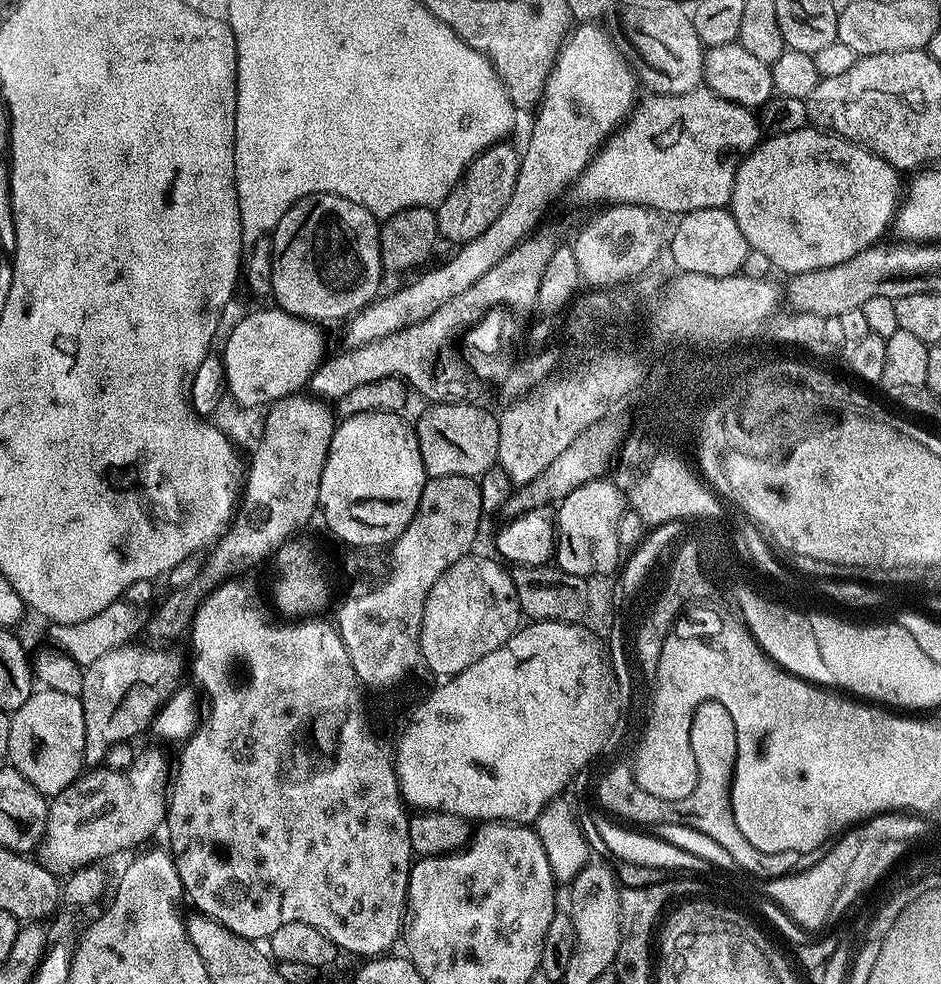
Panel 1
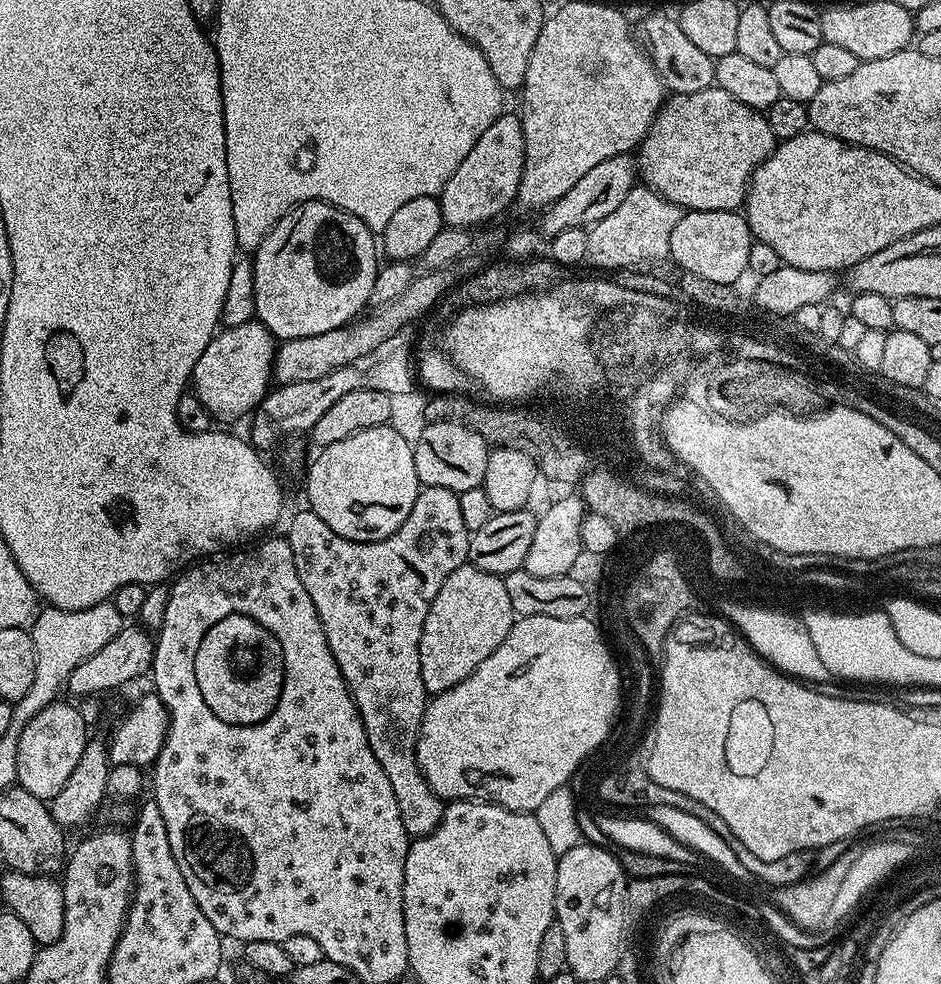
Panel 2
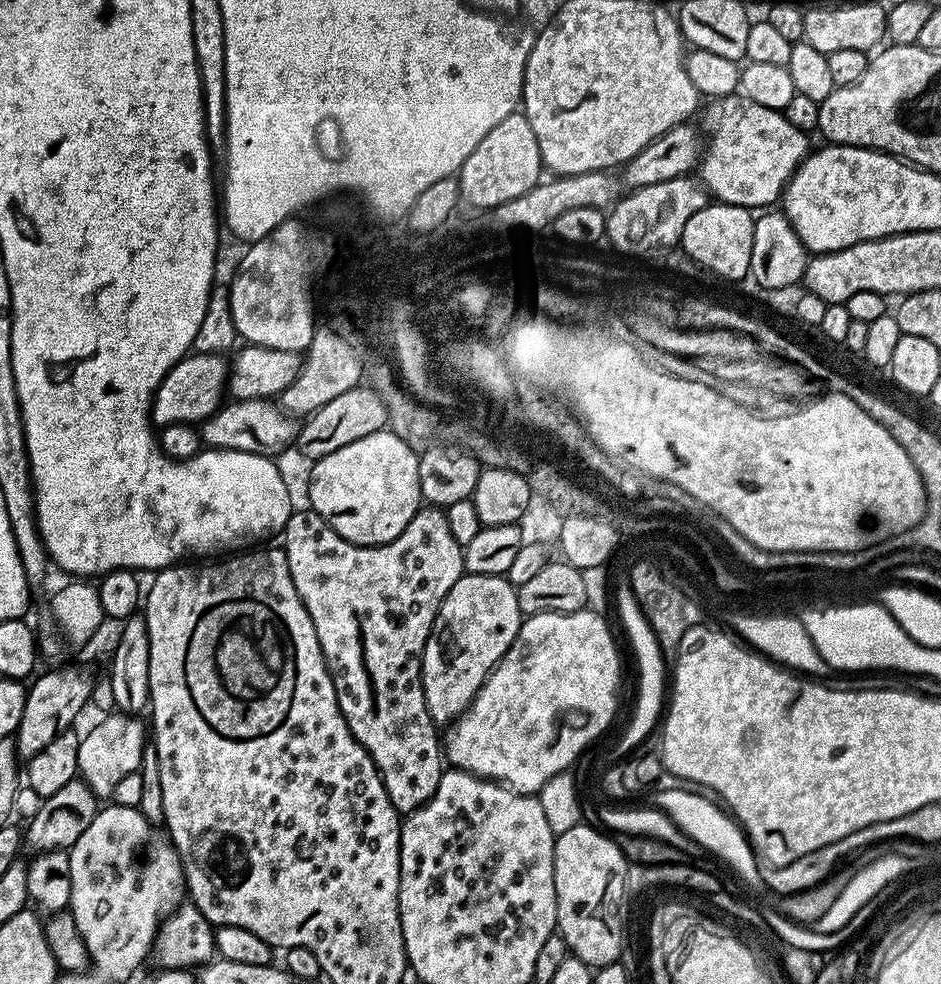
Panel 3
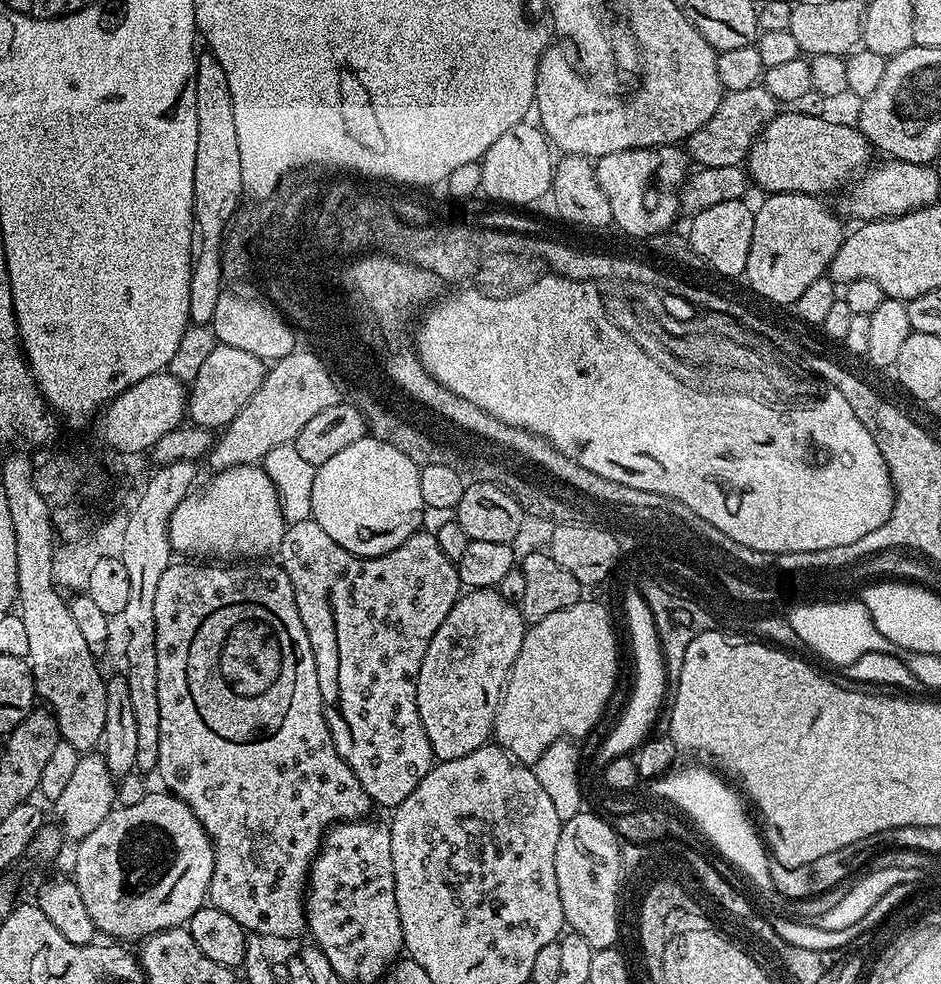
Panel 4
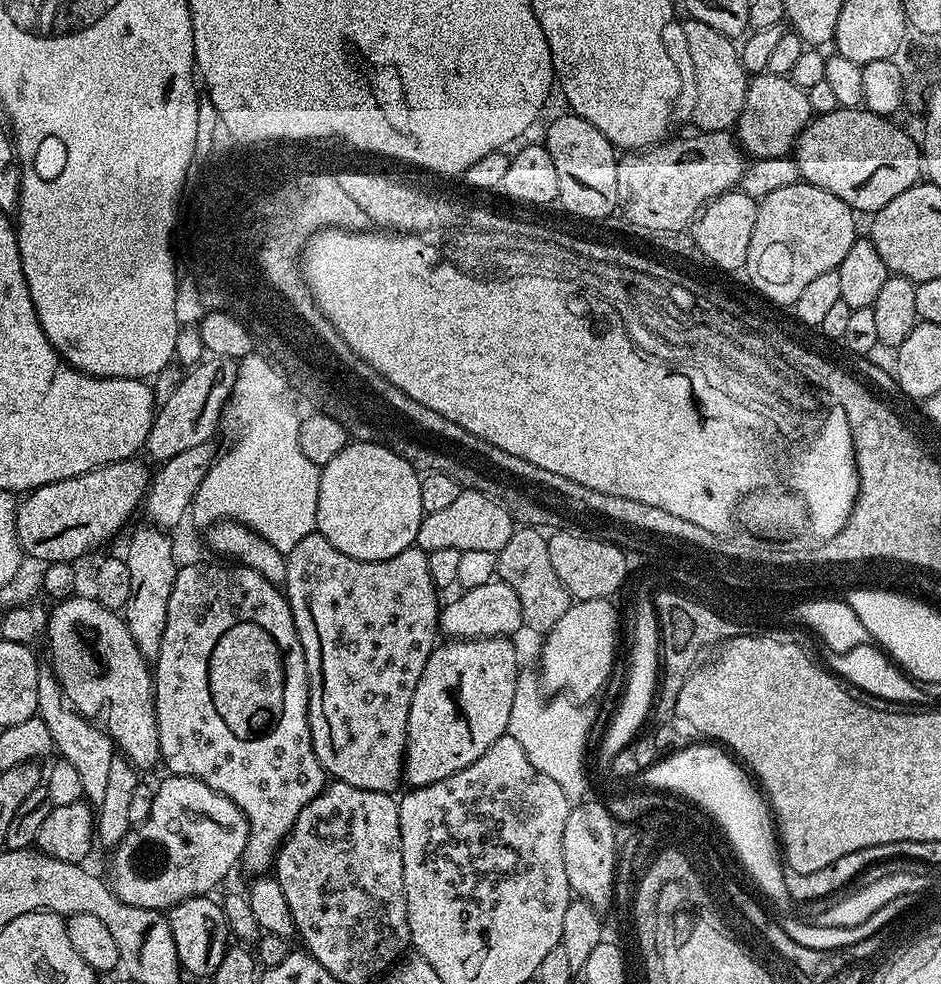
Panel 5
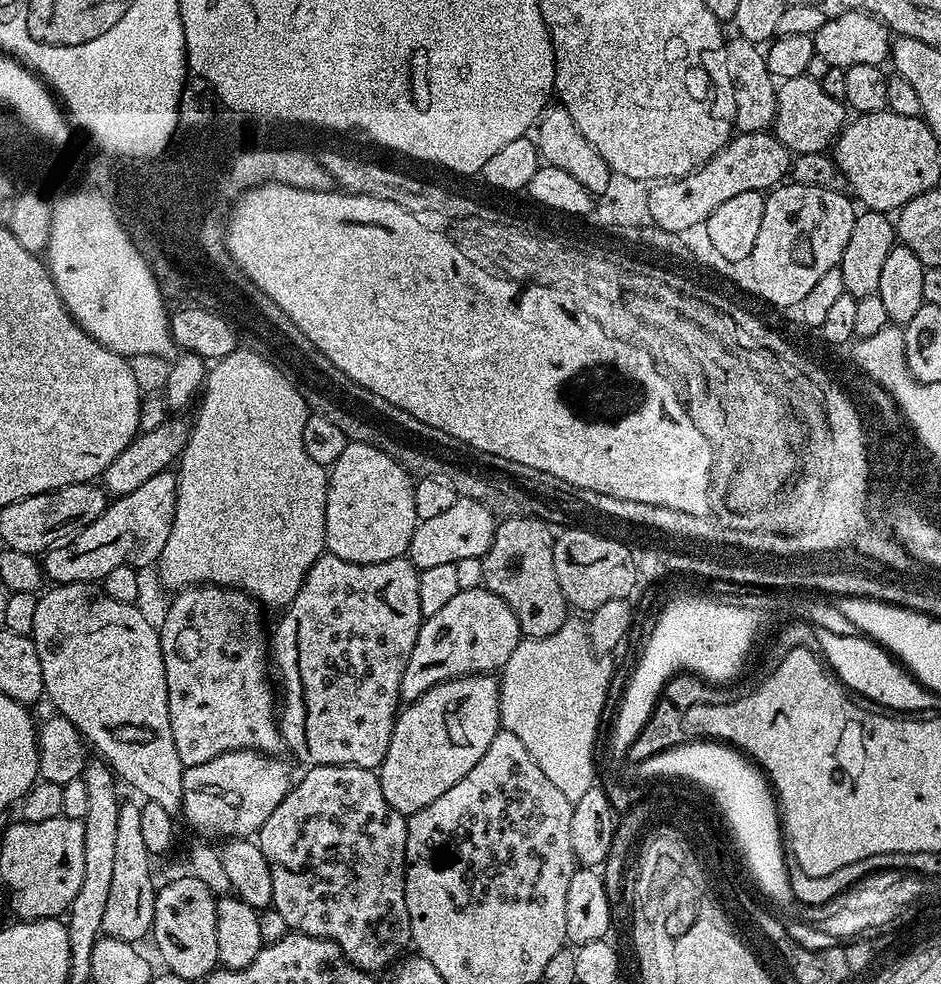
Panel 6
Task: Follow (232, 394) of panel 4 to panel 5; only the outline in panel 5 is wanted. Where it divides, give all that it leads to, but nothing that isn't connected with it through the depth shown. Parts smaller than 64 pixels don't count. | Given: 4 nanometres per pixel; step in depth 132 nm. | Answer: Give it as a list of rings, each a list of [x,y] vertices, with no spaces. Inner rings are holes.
[[[212,356],[200,361],[194,368],[187,369],[178,382],[178,390],[165,404],[159,405],[156,418],[150,426],[150,434],[146,438],[146,452],[163,462],[174,458],[174,454],[182,454],[182,450],[190,450],[194,446],[202,446],[213,439],[216,427],[221,427],[222,413],[232,399],[235,388],[238,364],[230,356]]]

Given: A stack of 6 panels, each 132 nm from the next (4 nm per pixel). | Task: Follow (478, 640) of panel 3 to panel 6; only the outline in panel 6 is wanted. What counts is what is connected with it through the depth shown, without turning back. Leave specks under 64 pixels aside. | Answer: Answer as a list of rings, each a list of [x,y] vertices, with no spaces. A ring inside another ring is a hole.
[[[495,675],[459,676],[426,690],[396,717],[386,758],[378,769],[386,802],[406,818],[430,806],[482,762],[482,754],[500,731],[500,681]]]

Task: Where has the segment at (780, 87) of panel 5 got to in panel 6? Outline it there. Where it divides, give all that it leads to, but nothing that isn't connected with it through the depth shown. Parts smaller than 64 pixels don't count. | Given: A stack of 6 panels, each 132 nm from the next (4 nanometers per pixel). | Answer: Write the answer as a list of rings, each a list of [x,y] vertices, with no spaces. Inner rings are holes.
[[[806,74],[783,81],[776,89],[774,135],[796,156],[828,152],[835,145],[849,116],[844,100],[830,98],[830,94],[822,90],[820,81],[811,80]]]

